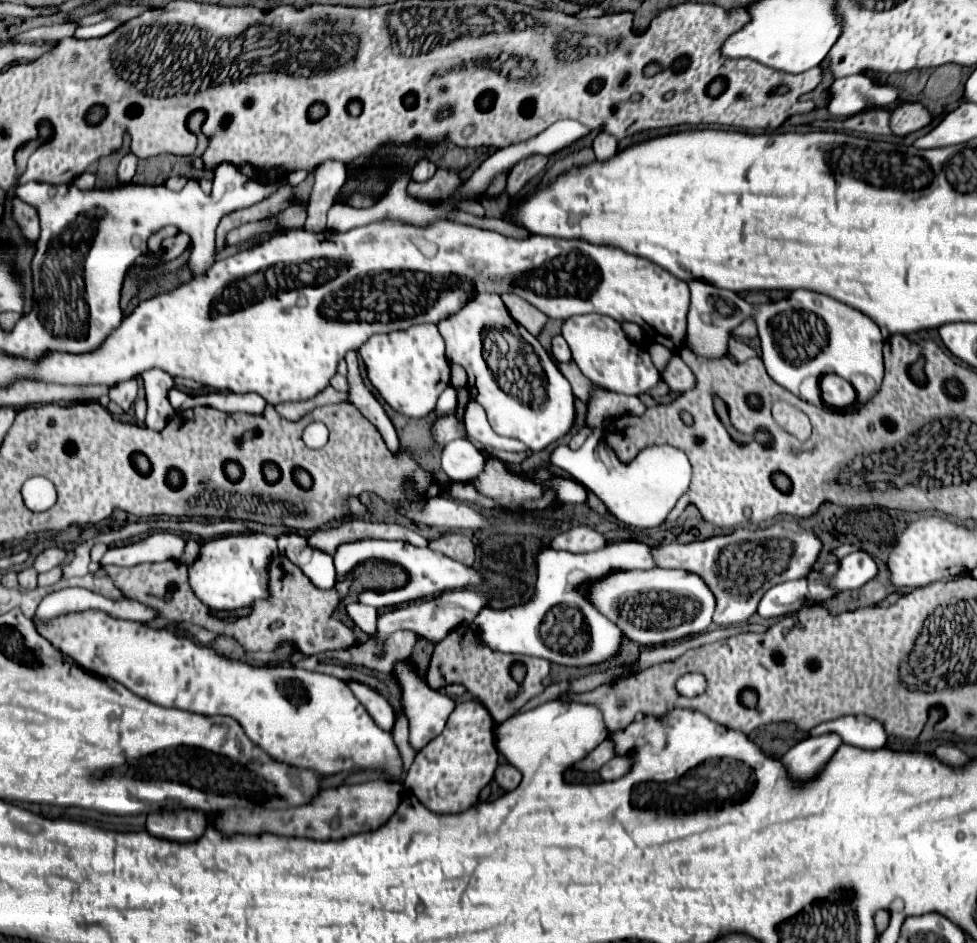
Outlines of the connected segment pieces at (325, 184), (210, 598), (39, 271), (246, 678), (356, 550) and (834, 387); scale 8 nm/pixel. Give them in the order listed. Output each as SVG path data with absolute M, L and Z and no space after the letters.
M324 160L310 170L314 188L306 206L304 230L326 230L326 212L334 204L336 194L346 182L346 164L338 160Z
M248 532L214 538L202 544L200 556L190 564L190 586L200 592L200 600L212 610L238 610L250 606L254 600L266 598L268 564L276 556L276 538L264 532Z
M222 162L214 170L214 190L212 196L206 196L198 184L198 180L188 180L180 192L172 192L166 184L150 186L150 184L116 184L114 188L90 188L80 190L76 184L46 184L46 182L28 182L18 186L16 196L24 202L32 202L40 214L40 228L42 234L36 242L36 256L32 262L34 272L34 296L36 296L36 312L24 314L10 336L14 338L8 344L8 354L20 358L38 358L46 350L58 350L68 354L84 354L102 346L102 342L114 332L122 322L120 312L120 288L126 276L126 270L132 266L134 258L146 254L148 238L164 226L178 226L180 230L188 232L191 238L191 254L188 260L192 276L202 276L216 260L216 246L214 246L214 230L220 218L232 210L252 206L272 194L276 186L262 186L256 180L248 178L240 172L234 164Z
M102 612L62 614L50 622L40 622L38 618L32 620L36 630L44 634L44 638L52 646L56 646L56 650L62 650L64 654L68 654L68 658L80 662L84 670L90 670L92 674L98 674L102 678L118 680L130 692L158 706L190 710L204 716L226 714L246 730L246 736L256 746L260 746L278 762L300 768L312 768L322 776L324 774L332 776L344 770L360 770L360 768L378 770L394 778L402 774L400 754L396 750L390 732L384 732L374 724L366 708L362 708L362 704L354 698L352 690L346 686L344 680L320 672L302 670L296 666L270 668L270 666L252 666L240 660L230 660L216 654L208 646L196 644L188 636L180 636L174 630L168 628L158 630L130 620L116 620Z
M358 540L358 542L344 542L344 546L338 546L338 552L334 554L334 566L338 576L346 576L356 564L364 562L364 560L384 560L384 562L394 562L400 564L406 572L408 572L408 584L396 590L388 590L388 592L362 592L360 594L360 602L374 606L378 610L382 608L390 608L390 606L398 606L404 602L412 602L412 600L420 600L420 598L428 598L428 596L438 596L446 590L458 590L458 588L466 588L470 586L478 586L480 584L480 574L474 568L468 568L460 562L454 562L452 558L446 558L444 554L438 554L430 548L418 548L418 546L410 546L406 542L398 542L398 540Z
M836 374L822 376L820 396L822 396L822 402L832 408L848 408L850 404L856 402L856 390Z

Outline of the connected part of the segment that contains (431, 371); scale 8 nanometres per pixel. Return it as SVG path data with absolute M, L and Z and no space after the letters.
M418 324L408 330L372 336L360 348L368 378L380 396L400 414L410 418L428 416L442 390L450 384L450 362L444 354L444 338L436 324Z

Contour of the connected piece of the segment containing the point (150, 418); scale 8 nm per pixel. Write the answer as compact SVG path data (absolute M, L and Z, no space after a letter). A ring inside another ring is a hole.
M146 370L142 374L144 390L146 390L146 426L154 430L162 430L172 414L172 406L168 402L168 390L174 388L174 378L164 370Z

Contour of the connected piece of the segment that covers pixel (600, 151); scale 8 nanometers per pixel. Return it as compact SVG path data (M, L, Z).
M602 132L594 138L594 154L596 154L598 162L610 160L612 156L616 156L616 152L618 152L618 142L614 136Z

